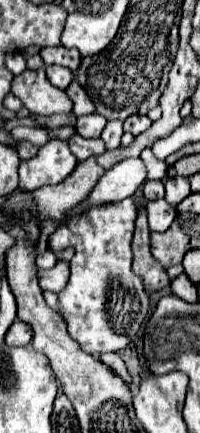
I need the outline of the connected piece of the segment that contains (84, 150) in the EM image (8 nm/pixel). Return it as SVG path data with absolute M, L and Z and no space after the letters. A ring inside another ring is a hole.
M79 133L71 135L71 139L69 139L69 149L75 151L77 161L85 161L85 159L89 159L91 155L99 155L99 153L105 153L105 151L107 151L103 139L83 139Z

